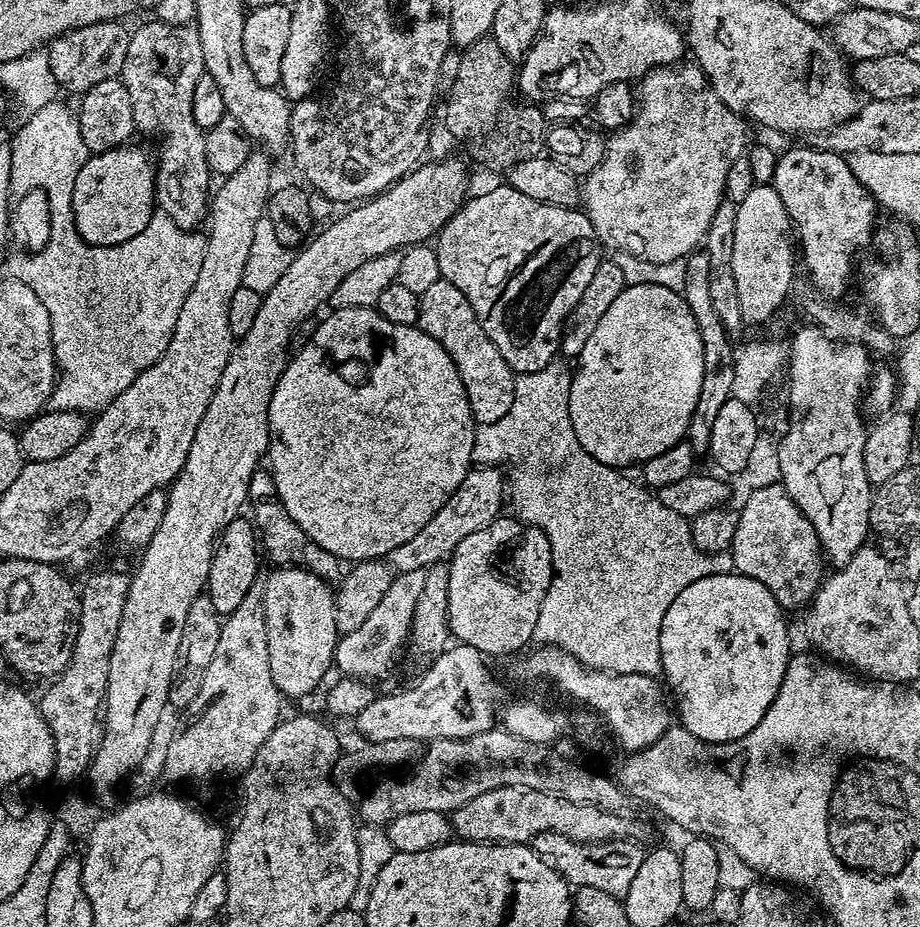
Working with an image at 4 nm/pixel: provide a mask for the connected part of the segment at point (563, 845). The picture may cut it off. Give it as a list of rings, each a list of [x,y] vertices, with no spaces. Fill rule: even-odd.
[[[543,832],[535,836],[530,847],[569,885],[581,888],[582,886],[594,886],[605,894],[614,894],[623,897],[630,890],[630,882],[638,874],[638,866],[642,866],[646,852],[636,845],[635,839],[627,840],[603,840],[601,844],[583,844],[566,838],[566,834],[554,834]]]

